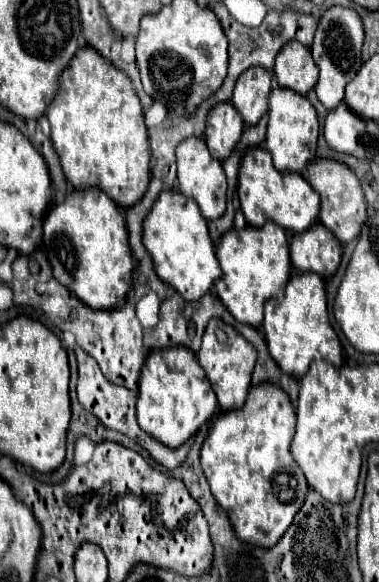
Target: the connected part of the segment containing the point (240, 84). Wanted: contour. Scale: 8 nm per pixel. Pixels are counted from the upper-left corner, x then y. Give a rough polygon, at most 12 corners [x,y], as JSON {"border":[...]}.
{"border":[[246,69],[234,87],[232,105],[246,125],[268,111],[272,71]]}

